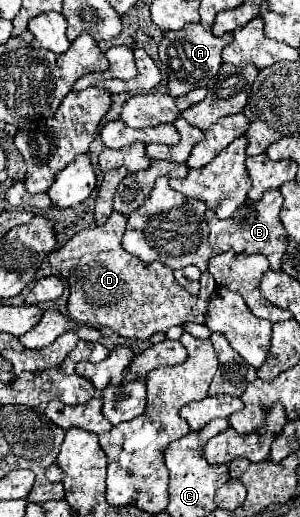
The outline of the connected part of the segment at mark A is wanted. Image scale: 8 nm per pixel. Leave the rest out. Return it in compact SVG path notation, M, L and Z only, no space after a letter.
M187 24L177 32L165 32L159 44L159 60L161 68L167 74L167 88L171 96L185 96L195 88L205 88L209 80L219 72L221 66L221 50L233 42L233 34L213 36L211 30L203 28L203 24Z

